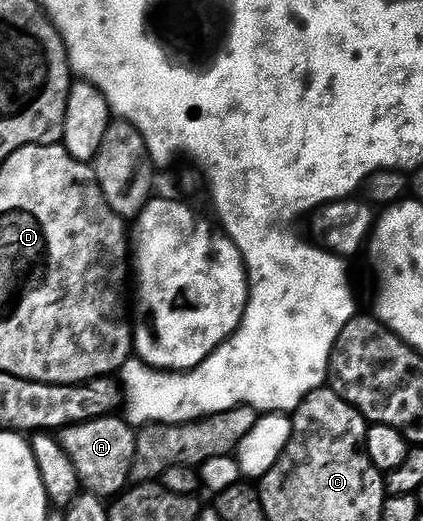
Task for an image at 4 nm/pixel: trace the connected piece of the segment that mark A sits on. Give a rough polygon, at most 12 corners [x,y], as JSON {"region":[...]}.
{"region":[[124,417],[67,426],[59,441],[81,485],[109,500],[135,474]]}

